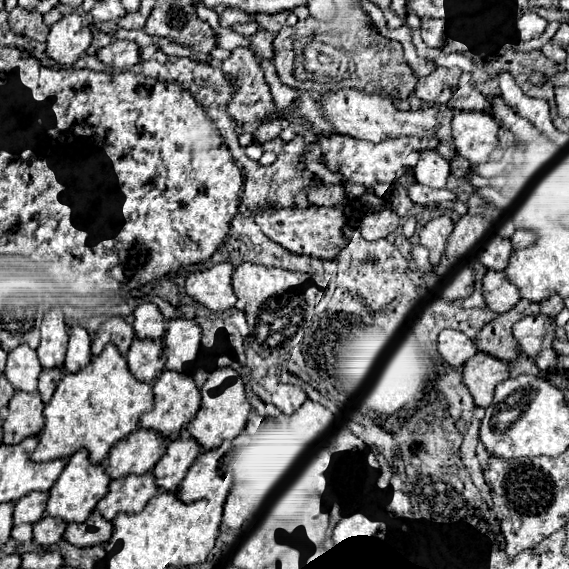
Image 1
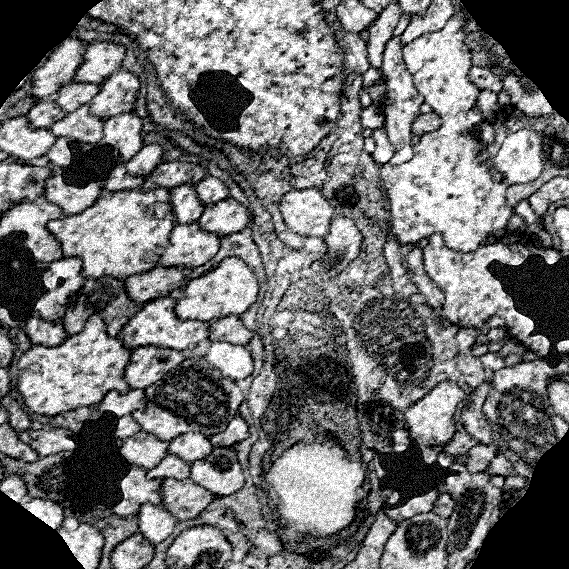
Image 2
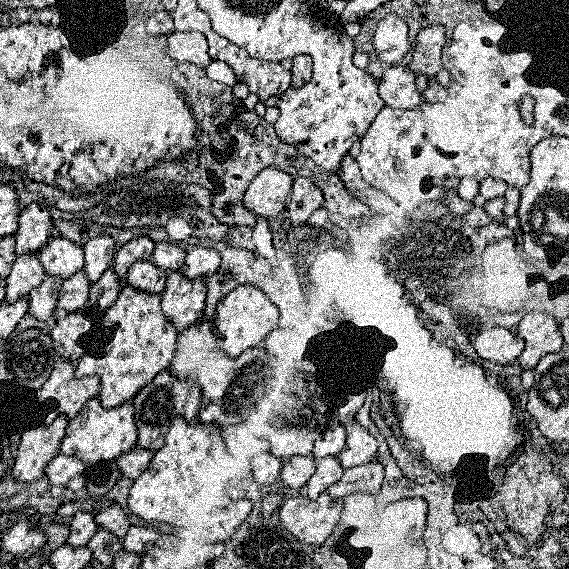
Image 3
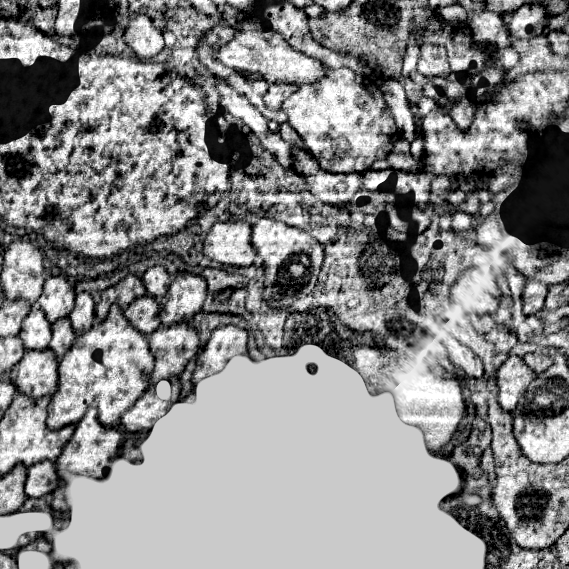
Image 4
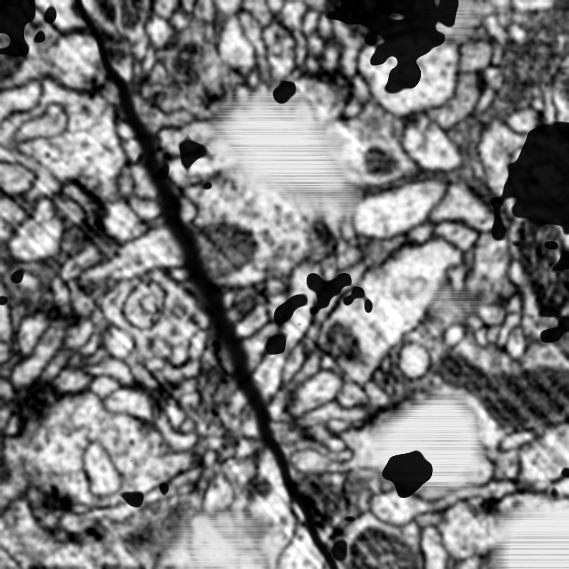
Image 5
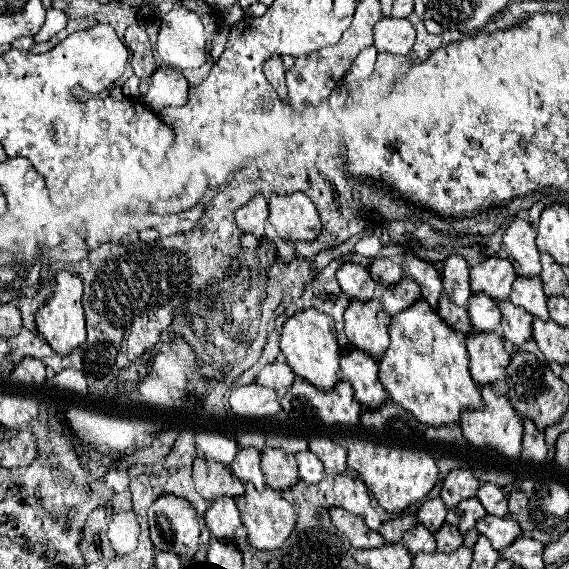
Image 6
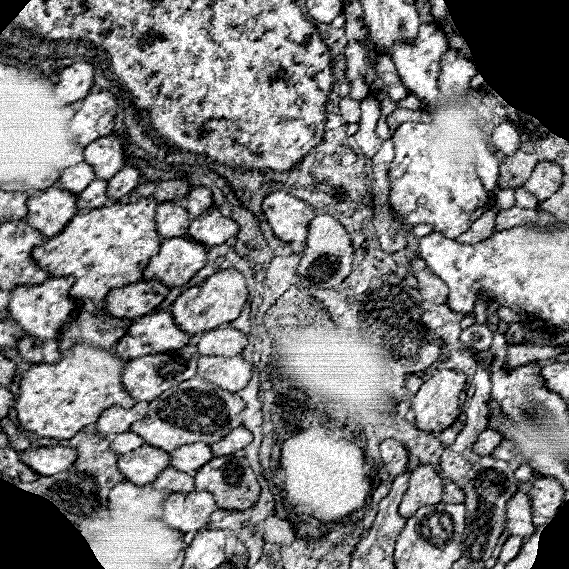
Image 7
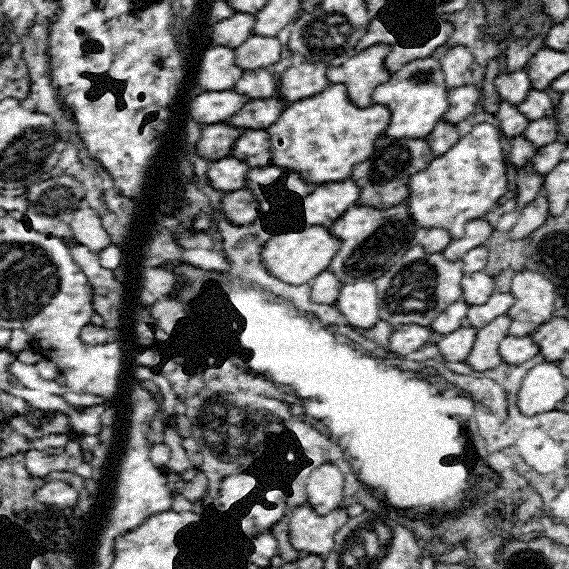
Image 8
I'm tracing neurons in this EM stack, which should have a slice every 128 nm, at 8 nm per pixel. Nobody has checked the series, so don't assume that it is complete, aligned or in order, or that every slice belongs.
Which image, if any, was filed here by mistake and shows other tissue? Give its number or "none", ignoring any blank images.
5

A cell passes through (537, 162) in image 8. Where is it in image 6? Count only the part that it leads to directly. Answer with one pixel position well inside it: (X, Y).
(417, 539)

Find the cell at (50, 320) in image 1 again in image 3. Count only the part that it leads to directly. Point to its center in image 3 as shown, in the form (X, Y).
(62, 257)

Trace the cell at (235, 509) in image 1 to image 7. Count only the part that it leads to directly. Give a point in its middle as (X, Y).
(115, 420)

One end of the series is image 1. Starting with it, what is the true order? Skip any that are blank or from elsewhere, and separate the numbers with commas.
1, 4, 7, 2, 6, 3, 8

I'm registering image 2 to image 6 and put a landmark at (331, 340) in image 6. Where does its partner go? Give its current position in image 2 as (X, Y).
(219, 269)

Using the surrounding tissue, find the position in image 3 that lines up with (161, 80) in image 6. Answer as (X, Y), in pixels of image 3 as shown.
(407, 82)

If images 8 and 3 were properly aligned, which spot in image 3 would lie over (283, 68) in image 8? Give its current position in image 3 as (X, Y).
(66, 306)

